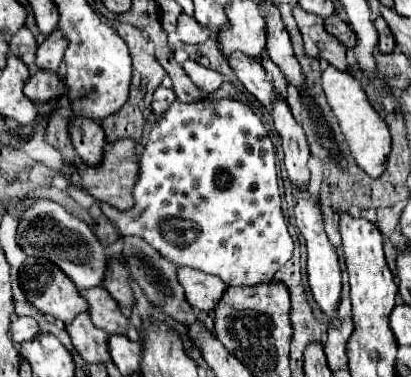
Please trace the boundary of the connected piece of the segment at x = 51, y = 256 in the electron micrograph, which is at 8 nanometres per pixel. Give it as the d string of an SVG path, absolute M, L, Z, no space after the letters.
M36 200L20 218L18 244L28 256L42 256L60 266L62 272L76 284L78 290L102 286L108 262L106 248L100 244L100 240L94 236L88 224L68 214L60 204L52 200Z

